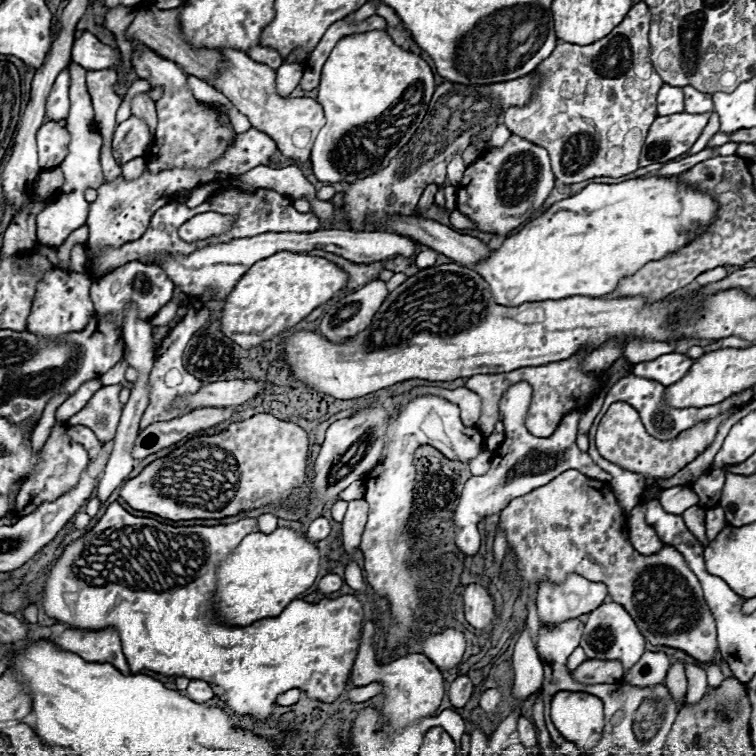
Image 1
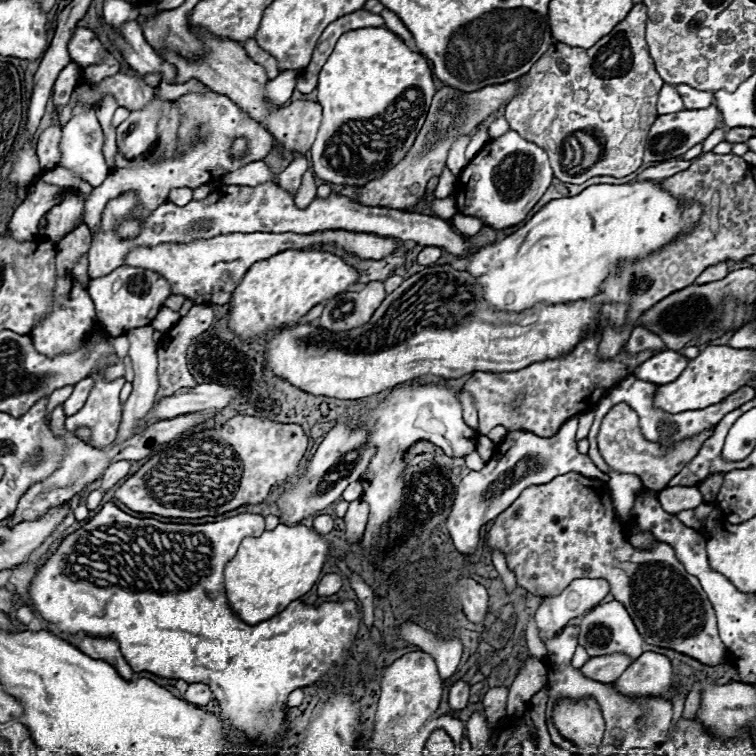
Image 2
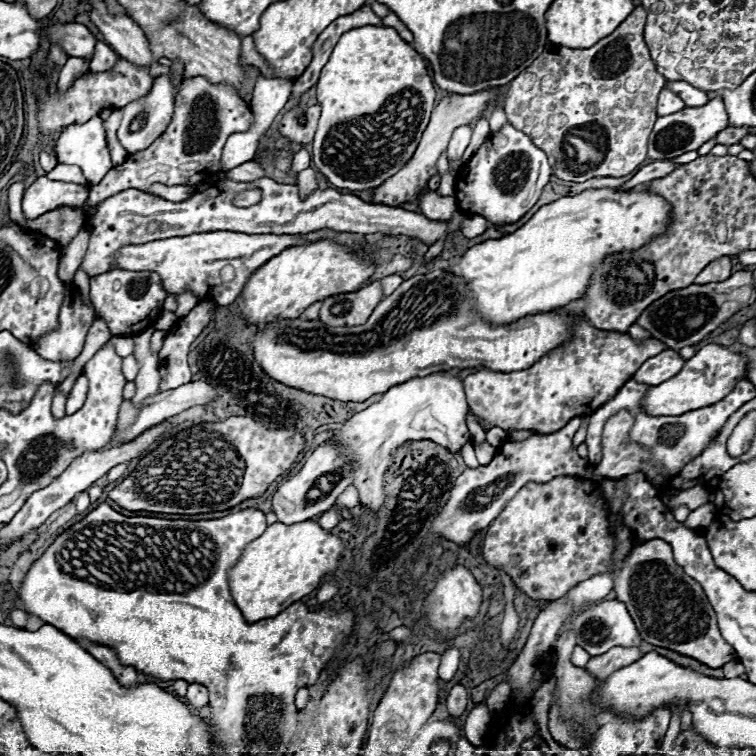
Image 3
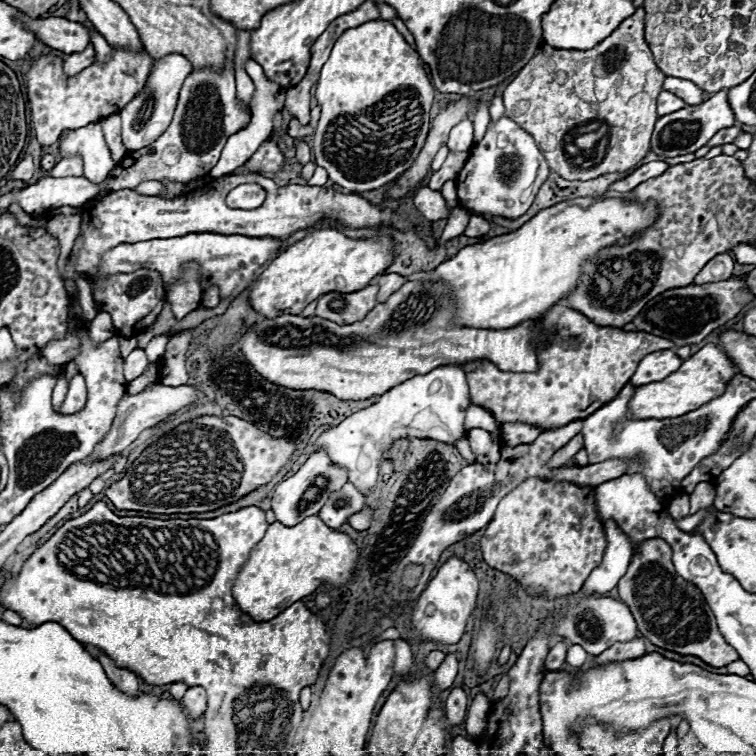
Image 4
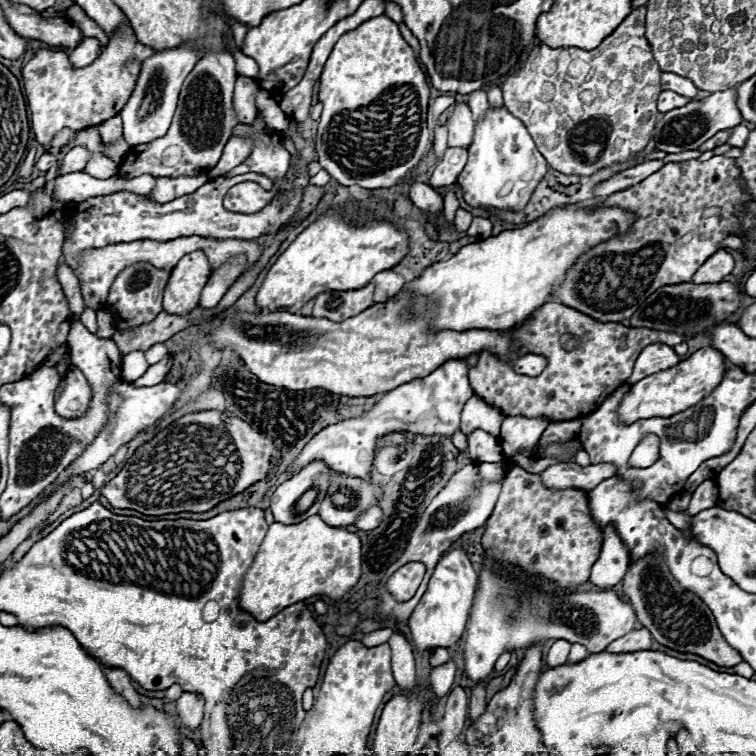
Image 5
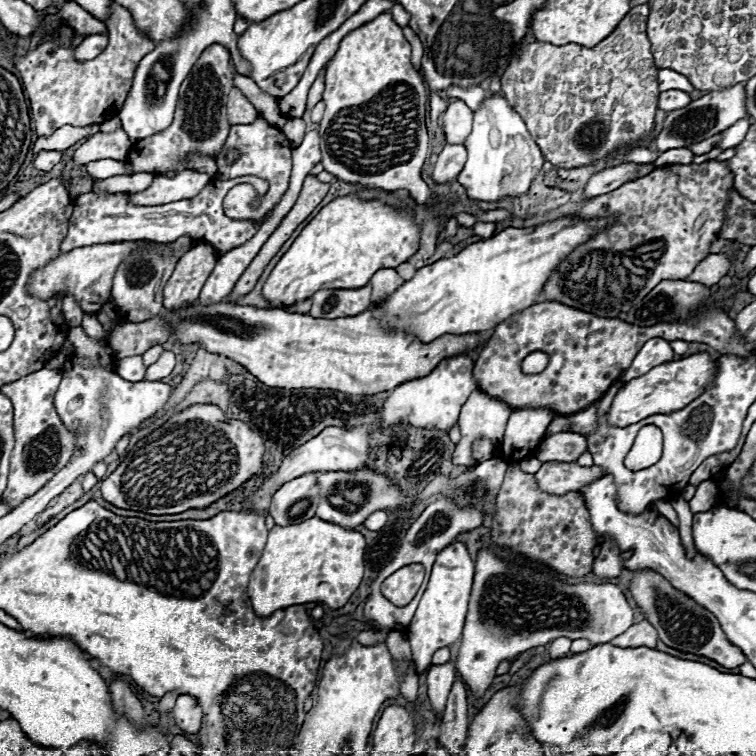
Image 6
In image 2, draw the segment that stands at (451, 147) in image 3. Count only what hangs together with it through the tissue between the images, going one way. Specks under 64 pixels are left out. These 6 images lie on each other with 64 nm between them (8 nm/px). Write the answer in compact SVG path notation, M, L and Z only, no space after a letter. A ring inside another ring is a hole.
M460 136L460 138L454 142L454 146L452 146L450 154L448 154L448 164L446 164L446 166L450 168L450 172L452 172L454 176L458 176L458 174L464 170L464 166L468 164L468 162L464 160L464 150L466 150L468 142L470 142L468 136Z

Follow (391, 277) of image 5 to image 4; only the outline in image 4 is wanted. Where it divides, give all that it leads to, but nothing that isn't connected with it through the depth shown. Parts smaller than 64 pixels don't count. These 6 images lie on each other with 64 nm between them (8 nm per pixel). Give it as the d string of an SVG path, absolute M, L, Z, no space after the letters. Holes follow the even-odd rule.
M384 274L384 276L378 276L376 282L378 282L378 286L380 286L378 302L384 302L392 292L396 292L396 290L406 282L406 278L400 276L400 274Z

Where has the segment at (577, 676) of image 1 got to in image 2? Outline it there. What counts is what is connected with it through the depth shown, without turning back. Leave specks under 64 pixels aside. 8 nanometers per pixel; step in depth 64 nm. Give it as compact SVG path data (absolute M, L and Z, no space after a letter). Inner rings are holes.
M624 654L596 656L596 658L590 658L580 668L580 672L584 676L588 676L590 680L610 684L610 682L614 682L620 676L620 672L624 672L624 668L628 668L628 664L632 664L632 660L628 656L624 656Z

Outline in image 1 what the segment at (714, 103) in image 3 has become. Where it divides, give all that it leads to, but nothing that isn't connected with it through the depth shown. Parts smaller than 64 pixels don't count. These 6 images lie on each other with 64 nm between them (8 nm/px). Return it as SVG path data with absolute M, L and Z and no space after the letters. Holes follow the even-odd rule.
M710 112L706 114L670 114L670 116L658 116L646 136L642 154L638 164L650 166L654 162L668 162L682 154L686 154L692 144L702 134L704 126L708 124Z

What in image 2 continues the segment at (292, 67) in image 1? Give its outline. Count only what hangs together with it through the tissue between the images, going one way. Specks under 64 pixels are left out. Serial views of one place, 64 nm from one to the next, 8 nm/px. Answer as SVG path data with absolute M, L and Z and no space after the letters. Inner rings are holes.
M288 70L288 72L280 72L274 80L270 80L270 82L266 84L268 100L270 100L272 104L276 104L276 106L286 104L288 98L292 96L294 88L296 88L296 80L298 80L298 76L300 76L300 72L292 72L292 70Z

